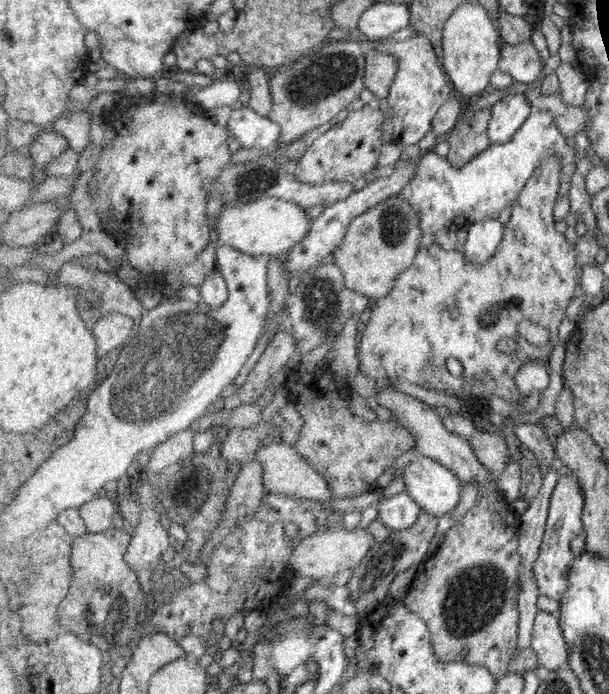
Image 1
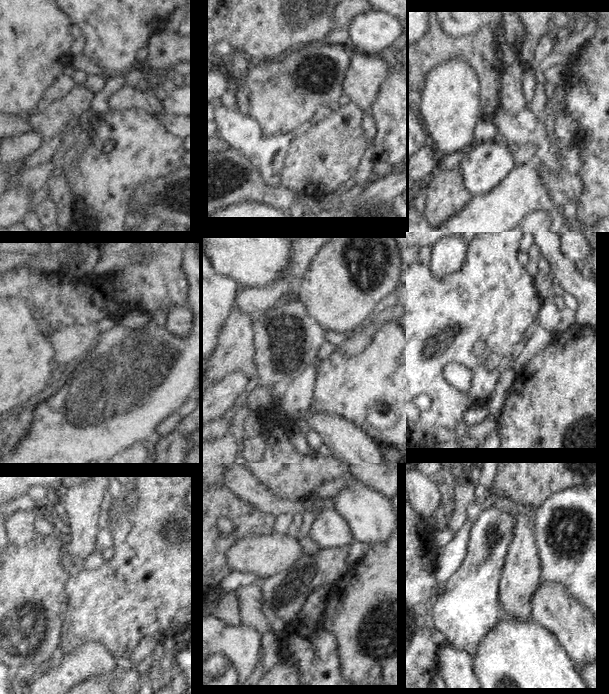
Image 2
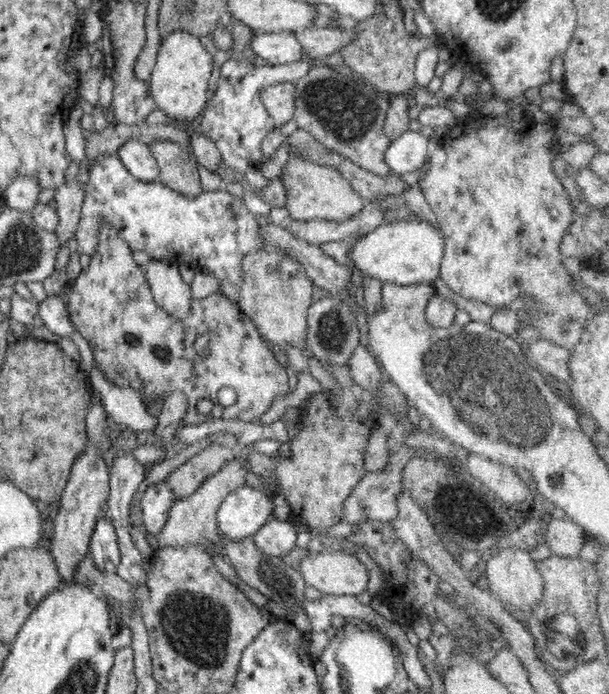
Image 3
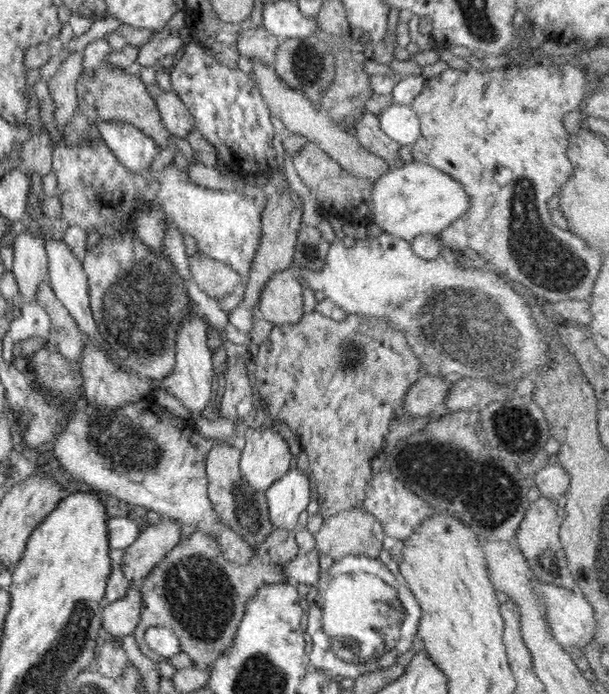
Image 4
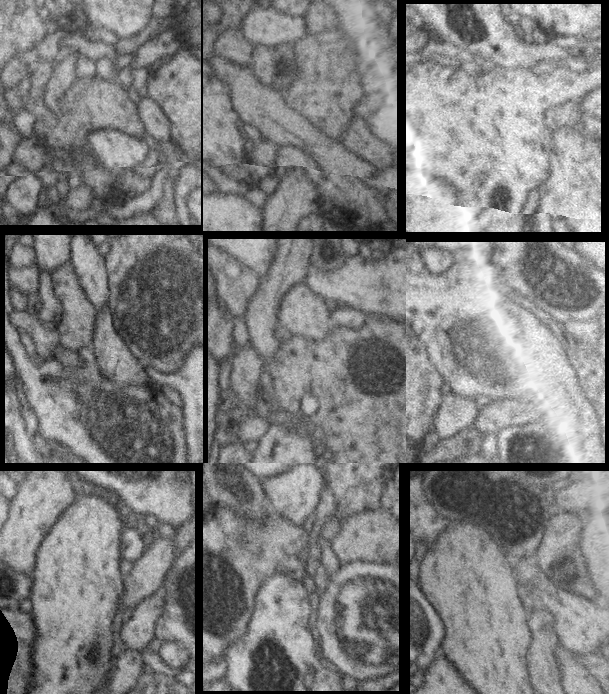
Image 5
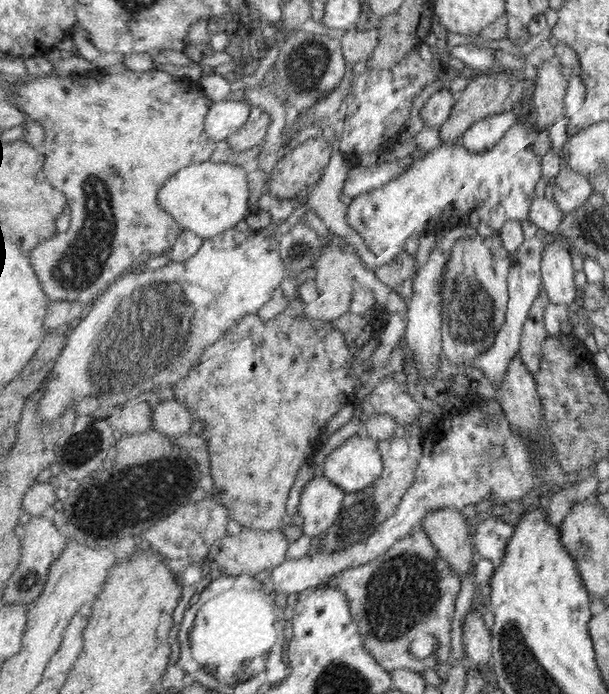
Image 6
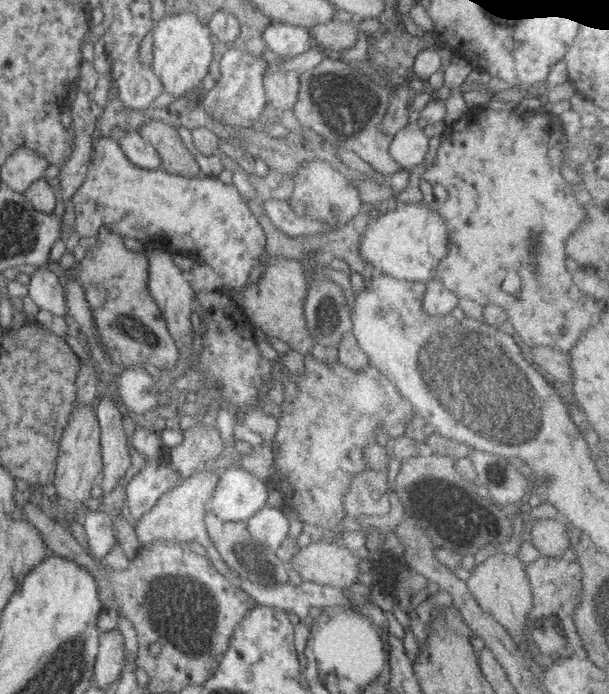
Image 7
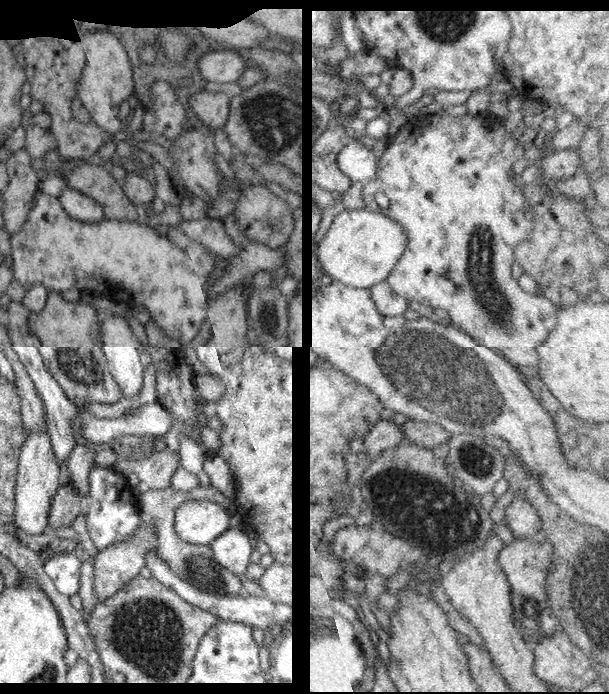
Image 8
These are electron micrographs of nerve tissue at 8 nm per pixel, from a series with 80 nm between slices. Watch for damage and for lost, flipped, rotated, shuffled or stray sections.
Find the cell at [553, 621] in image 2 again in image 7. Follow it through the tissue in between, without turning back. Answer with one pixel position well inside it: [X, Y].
[3, 557]

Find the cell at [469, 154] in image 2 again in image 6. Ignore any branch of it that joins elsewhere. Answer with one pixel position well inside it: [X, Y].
[484, 134]

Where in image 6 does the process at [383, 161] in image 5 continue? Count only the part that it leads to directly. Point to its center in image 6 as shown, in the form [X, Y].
[250, 136]

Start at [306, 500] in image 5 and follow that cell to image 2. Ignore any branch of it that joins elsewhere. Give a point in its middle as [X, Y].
[329, 531]

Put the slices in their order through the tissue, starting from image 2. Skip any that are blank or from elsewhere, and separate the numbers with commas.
2, 1, 3, 7, 8, 6, 4, 5

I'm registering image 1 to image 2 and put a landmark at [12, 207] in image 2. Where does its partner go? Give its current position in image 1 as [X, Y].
[54, 212]

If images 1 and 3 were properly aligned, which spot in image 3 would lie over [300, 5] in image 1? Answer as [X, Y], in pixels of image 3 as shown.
[356, 30]

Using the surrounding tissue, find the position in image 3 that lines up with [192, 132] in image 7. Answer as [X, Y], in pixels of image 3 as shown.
[191, 144]

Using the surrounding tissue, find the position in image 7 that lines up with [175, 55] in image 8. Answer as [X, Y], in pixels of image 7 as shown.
[250, 29]

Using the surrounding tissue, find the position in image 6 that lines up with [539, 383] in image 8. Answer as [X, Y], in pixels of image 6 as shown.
[47, 347]

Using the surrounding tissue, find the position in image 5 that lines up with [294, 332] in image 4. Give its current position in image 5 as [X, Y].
[312, 341]

